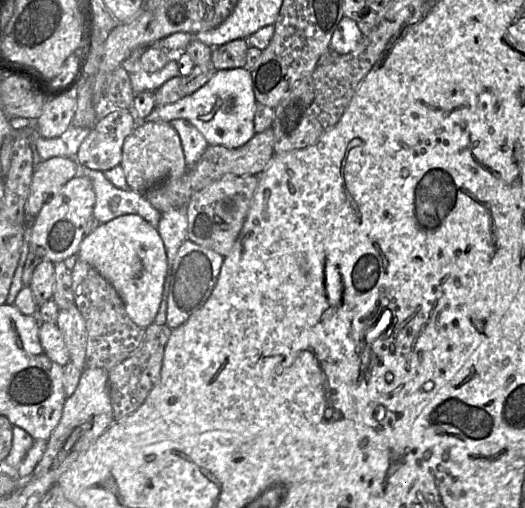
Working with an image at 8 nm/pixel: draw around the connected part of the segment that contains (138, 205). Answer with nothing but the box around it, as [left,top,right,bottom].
[80,167,162,227]

